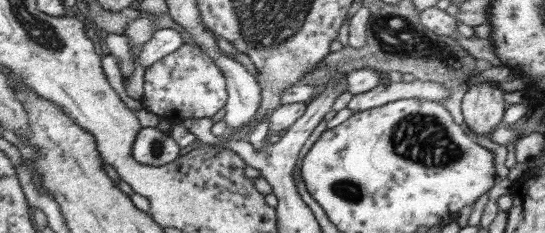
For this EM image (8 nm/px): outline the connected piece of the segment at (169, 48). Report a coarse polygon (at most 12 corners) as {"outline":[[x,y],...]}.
{"outline":[[173,28],[157,29],[139,63],[148,68],[185,43]]}

